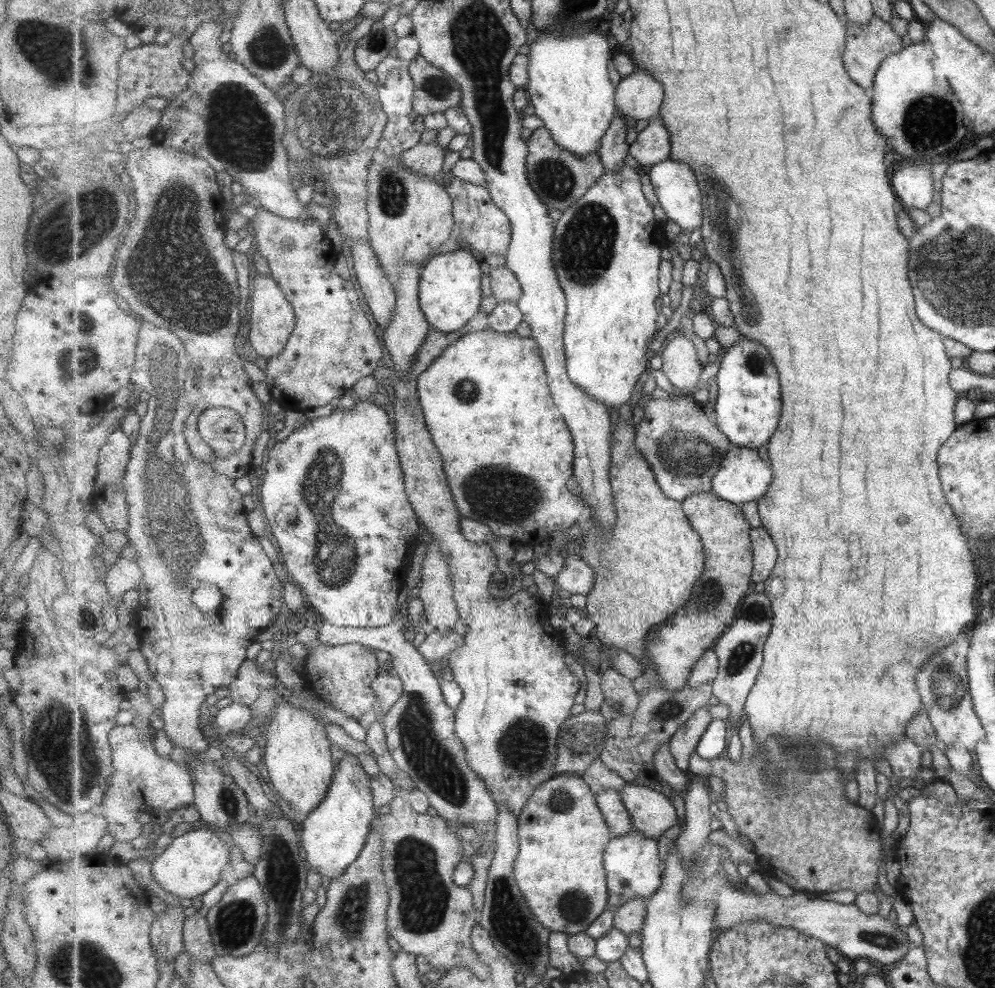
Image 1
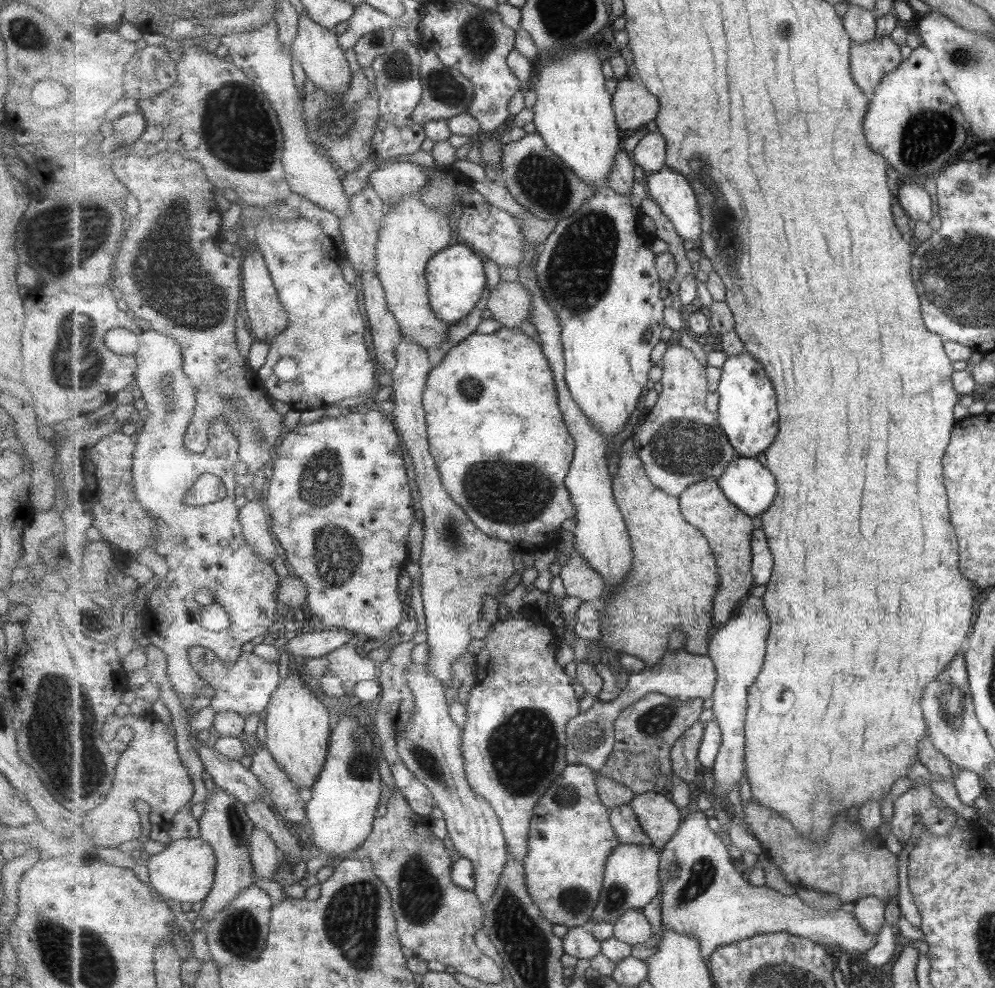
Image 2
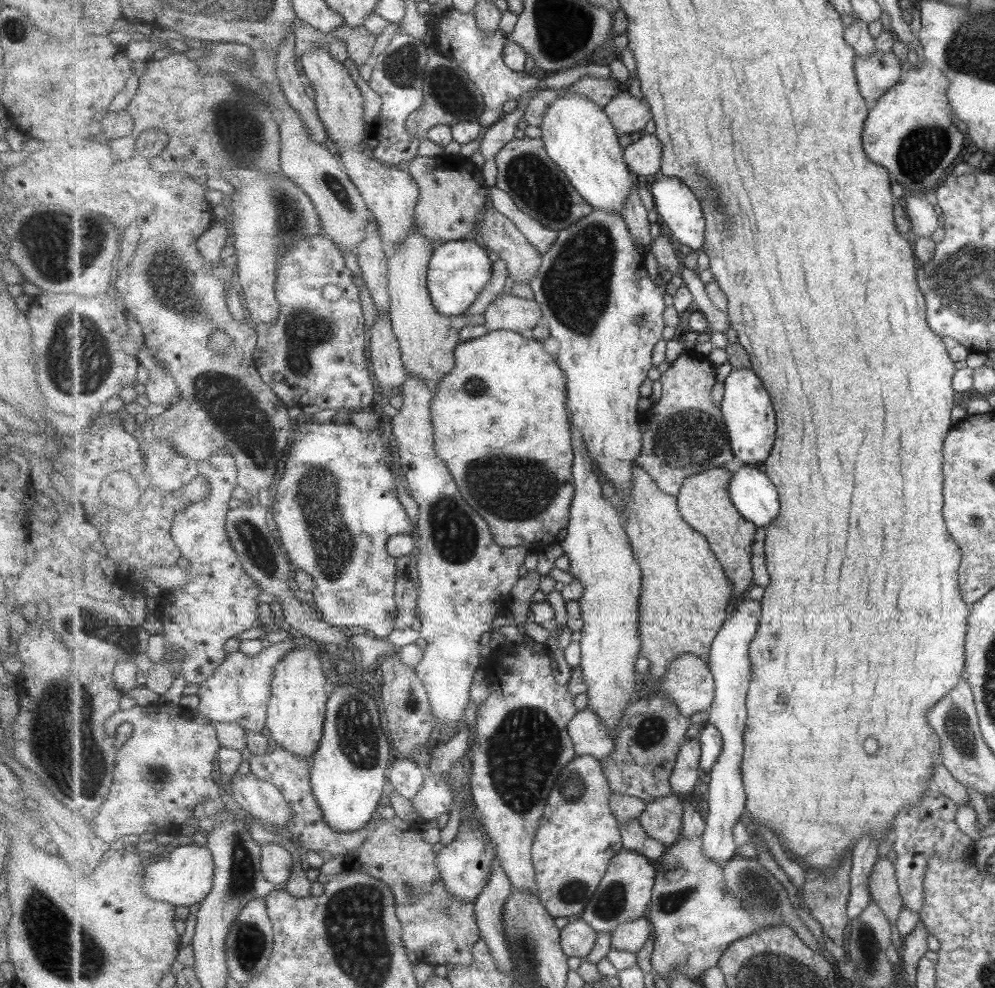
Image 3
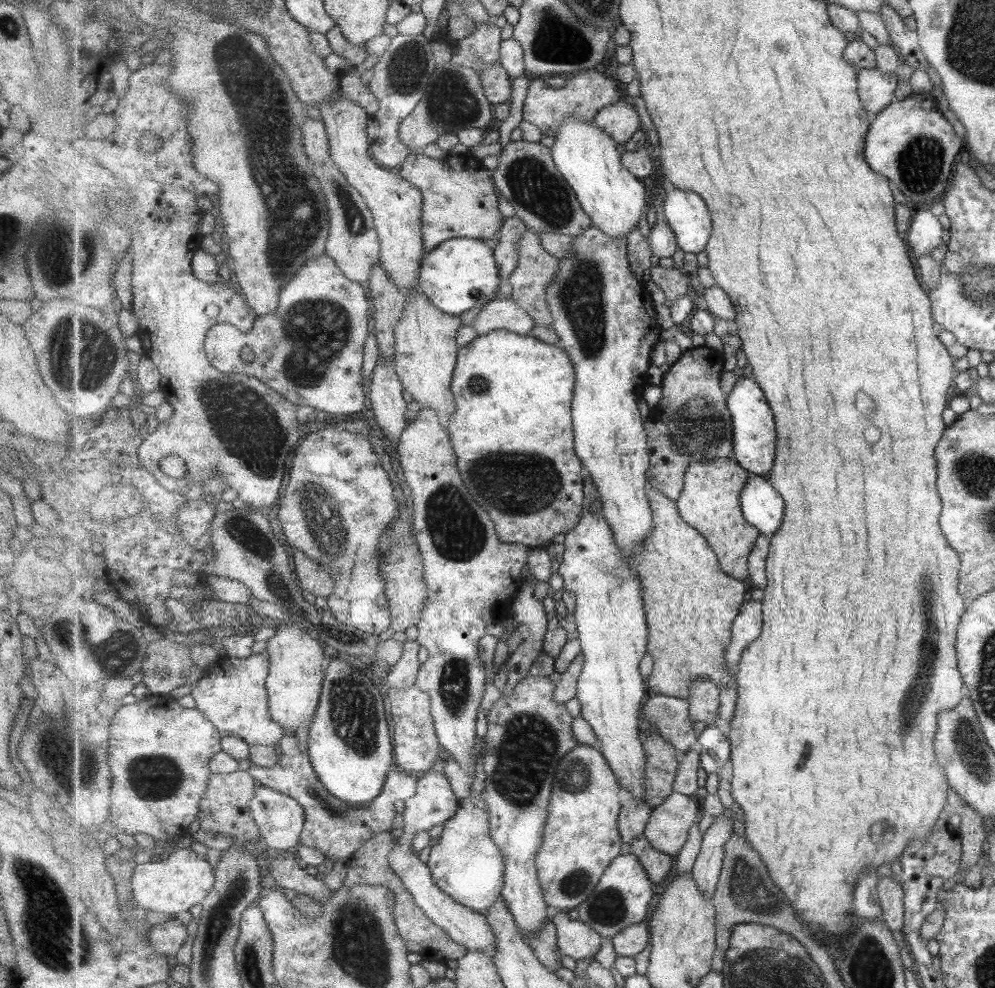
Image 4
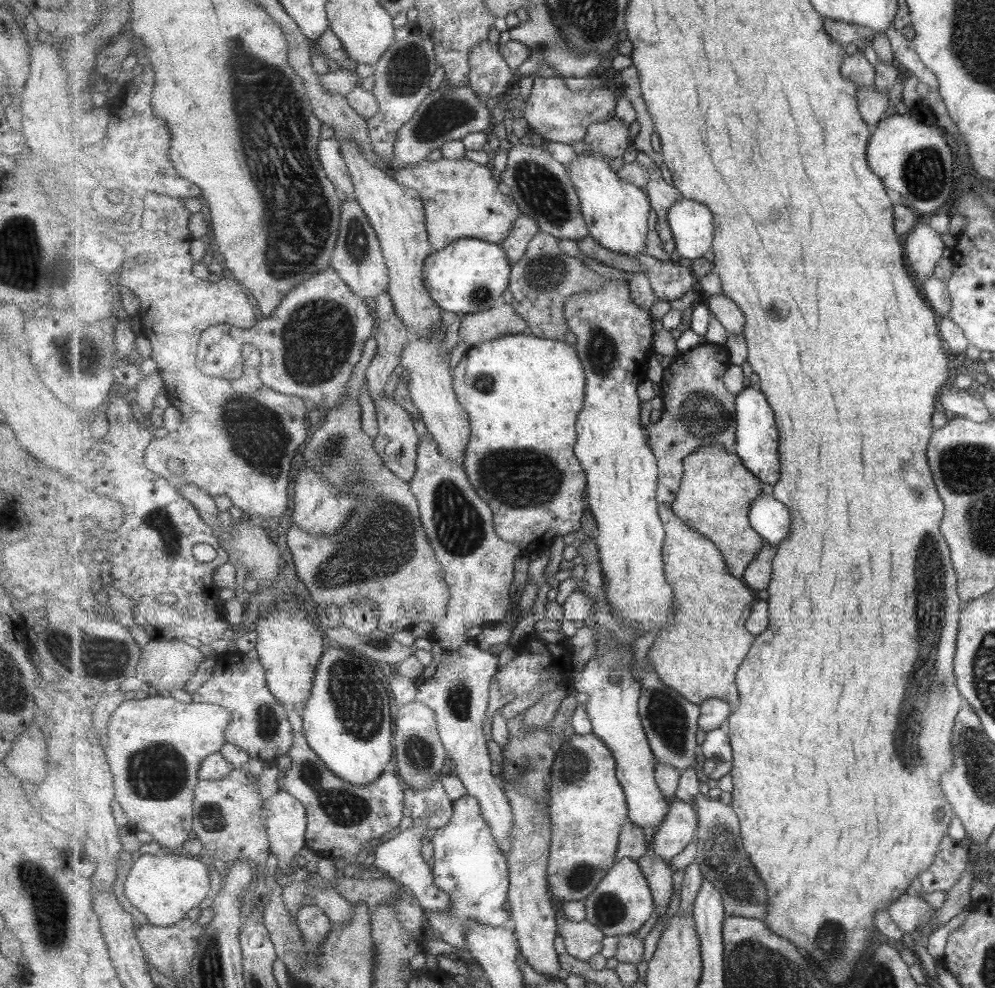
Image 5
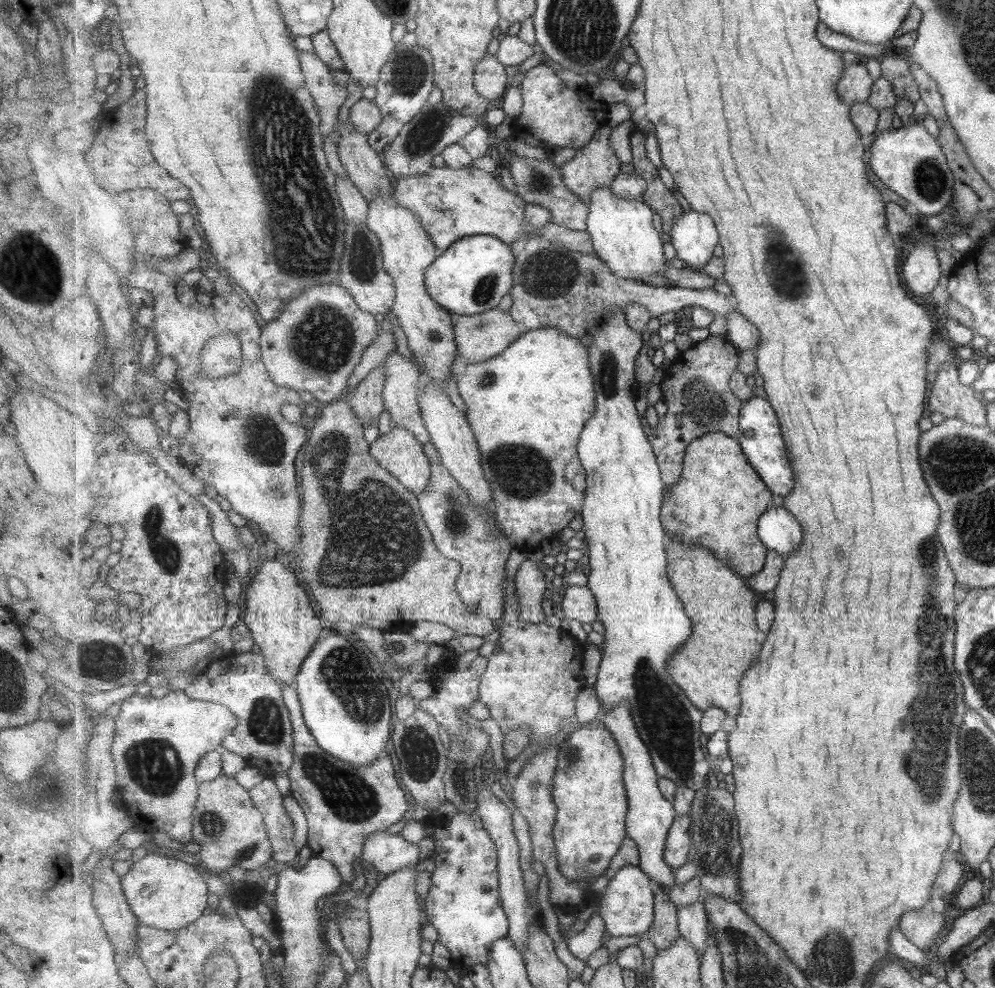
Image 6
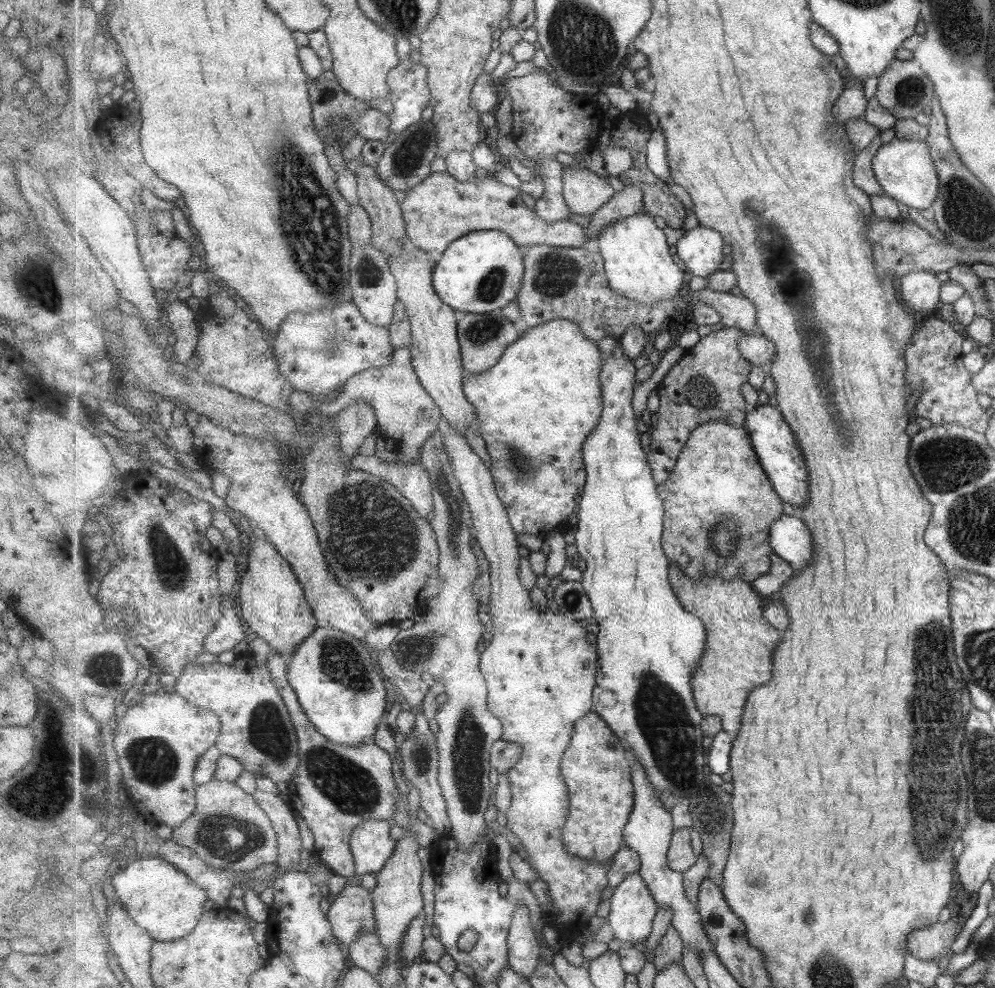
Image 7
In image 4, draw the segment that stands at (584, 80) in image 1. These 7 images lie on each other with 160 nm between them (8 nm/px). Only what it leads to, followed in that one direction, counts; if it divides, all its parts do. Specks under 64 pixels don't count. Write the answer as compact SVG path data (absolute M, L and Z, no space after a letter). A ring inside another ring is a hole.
M567 117L552 147L558 169L575 190L583 208L592 218L592 224L611 238L627 236L637 228L643 218L643 210L650 200L647 188L639 182L622 163L619 144L614 138L593 123L585 123L579 117Z

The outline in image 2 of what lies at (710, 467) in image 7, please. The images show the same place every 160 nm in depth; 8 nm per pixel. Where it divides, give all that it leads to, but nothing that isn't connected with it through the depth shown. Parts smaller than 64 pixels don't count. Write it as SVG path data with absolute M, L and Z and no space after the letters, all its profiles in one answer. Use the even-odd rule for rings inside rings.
M708 478L689 486L680 496L680 509L691 525L698 528L706 536L715 554L717 566L720 568L720 582L717 597L715 597L713 632L719 630L731 620L735 608L747 594L752 592L756 582L752 564L754 555L752 543L755 528L752 516L745 514L734 502L727 498L719 481Z

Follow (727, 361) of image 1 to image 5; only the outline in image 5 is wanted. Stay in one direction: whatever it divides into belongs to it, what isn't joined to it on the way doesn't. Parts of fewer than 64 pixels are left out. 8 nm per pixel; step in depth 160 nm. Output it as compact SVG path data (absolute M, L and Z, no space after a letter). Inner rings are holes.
M747 386L737 395L738 433L734 451L742 458L745 466L758 475L762 482L776 486L782 477L780 459L780 430L776 414L763 391Z

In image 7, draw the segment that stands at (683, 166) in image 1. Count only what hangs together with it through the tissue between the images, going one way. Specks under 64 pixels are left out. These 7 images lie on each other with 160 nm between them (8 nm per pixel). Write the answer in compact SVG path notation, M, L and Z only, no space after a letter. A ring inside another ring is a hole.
M701 224L678 239L677 254L685 262L690 275L708 278L721 268L725 258L725 239L719 231Z

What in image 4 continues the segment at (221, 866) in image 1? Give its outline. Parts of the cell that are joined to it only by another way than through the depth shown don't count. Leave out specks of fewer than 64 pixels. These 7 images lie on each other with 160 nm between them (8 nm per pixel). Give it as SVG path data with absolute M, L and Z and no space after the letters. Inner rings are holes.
M189 847L177 849L166 860L138 864L133 870L131 887L135 903L151 912L165 912L173 917L202 904L216 883L215 870L205 855L194 852Z

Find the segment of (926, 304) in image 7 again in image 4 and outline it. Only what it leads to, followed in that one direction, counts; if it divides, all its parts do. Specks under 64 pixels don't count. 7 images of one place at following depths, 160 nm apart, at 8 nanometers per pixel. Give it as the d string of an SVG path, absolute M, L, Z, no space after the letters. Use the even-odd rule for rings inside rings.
M925 206L914 207L912 221L907 230L907 246L913 256L925 256L941 244L941 232L937 217L927 212Z

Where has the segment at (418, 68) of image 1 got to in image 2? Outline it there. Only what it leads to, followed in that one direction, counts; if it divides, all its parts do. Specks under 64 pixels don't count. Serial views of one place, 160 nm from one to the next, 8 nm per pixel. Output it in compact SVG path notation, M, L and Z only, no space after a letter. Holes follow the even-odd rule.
M421 51L422 54L422 84L423 98L418 104L418 109L414 111L414 120L417 125L427 125L435 120L455 119L459 115L469 113L475 98L475 86L469 78L461 74L457 68L445 66L439 56L433 52Z

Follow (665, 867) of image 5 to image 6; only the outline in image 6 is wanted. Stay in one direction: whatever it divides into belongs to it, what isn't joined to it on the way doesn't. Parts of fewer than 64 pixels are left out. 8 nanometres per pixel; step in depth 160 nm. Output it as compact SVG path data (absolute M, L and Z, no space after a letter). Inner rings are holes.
M657 884L655 894L656 917L648 936L658 952L661 952L673 946L682 937L682 934L678 921L678 909L669 898L668 889Z

